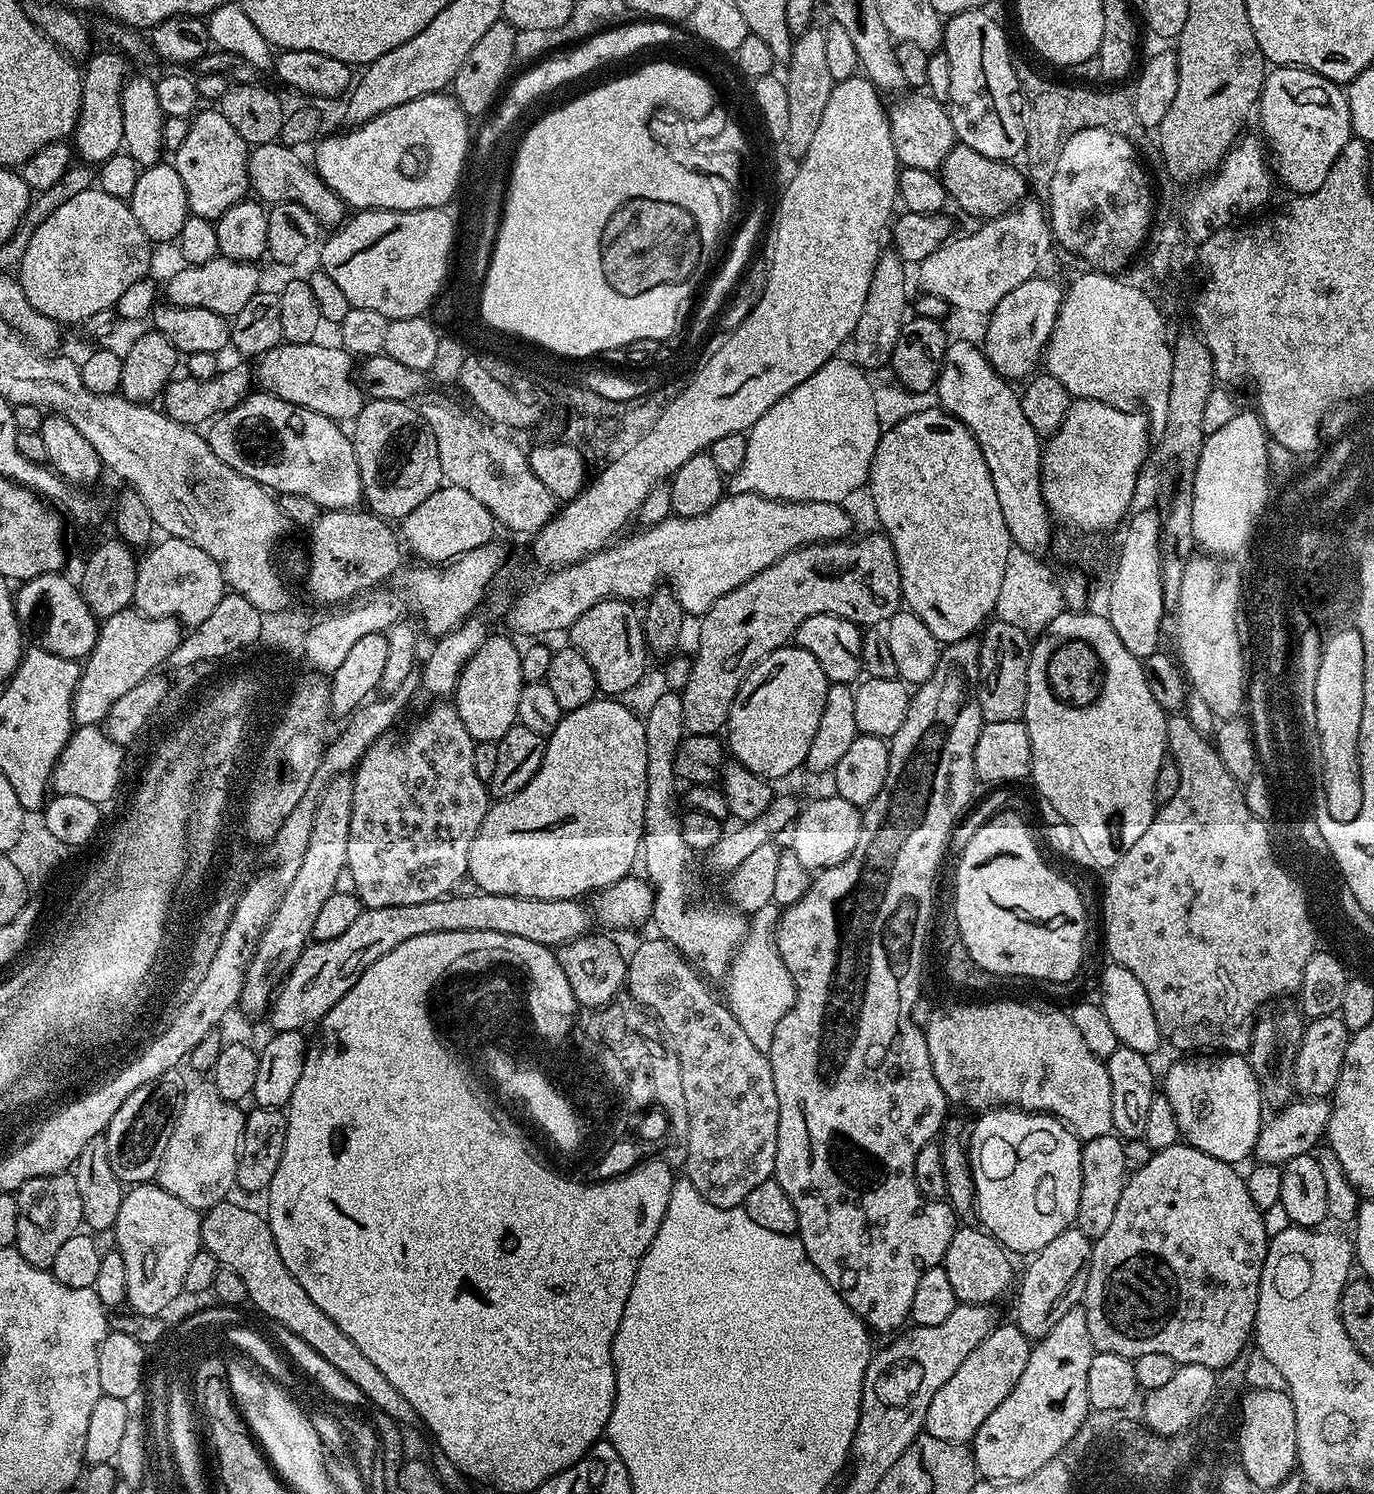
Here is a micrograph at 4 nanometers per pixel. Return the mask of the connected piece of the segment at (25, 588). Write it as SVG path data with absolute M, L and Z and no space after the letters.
M47 572L33 580L23 581L15 589L14 599L21 629L35 647L77 662L83 661L92 653L98 631L96 615L90 606L86 606L79 587L73 581L71 584L64 574Z

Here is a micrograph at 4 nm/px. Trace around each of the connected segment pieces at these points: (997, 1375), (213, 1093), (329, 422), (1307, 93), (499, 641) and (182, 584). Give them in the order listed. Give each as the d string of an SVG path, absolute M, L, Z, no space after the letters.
M1001 1323L974 1350L962 1361L962 1366L954 1370L954 1375L946 1381L946 1386L934 1394L934 1402L930 1402L930 1410L926 1410L924 1419L924 1432L934 1438L942 1438L942 1442L954 1442L955 1444L968 1444L976 1436L978 1426L990 1418L990 1413L1002 1403L1002 1398L1014 1390L1018 1378L1022 1378L1022 1370L1026 1370L1026 1362L1032 1353L1032 1344L1028 1337L1022 1334L1022 1330L1015 1323Z
M211 1083L196 1084L187 1089L183 1100L180 1101L180 1111L176 1113L176 1125L170 1134L170 1142L166 1146L166 1154L160 1163L160 1171L156 1173L155 1183L160 1185L162 1190L166 1190L170 1194L174 1194L174 1198L182 1198L182 1202L186 1202L186 1206L197 1210L207 1210L213 1208L215 1204L219 1204L221 1200L229 1195L228 1191L233 1191L236 1183L236 1160L240 1157L240 1139L244 1137L244 1117L243 1111L239 1112L237 1105L230 1100L224 1100L218 1094L218 1090L213 1088Z
M265 392L257 393L251 393L234 410L221 413L209 425L206 439L214 454L244 477L258 482L273 493L310 498L310 502L318 502L321 510L355 509L361 503L364 491L351 435L345 429L343 432L340 429L343 427L337 421L308 407L300 407Z
M1276 66L1271 69L1264 77L1264 85L1260 91L1260 103L1258 105L1258 116L1260 112L1260 128L1263 139L1266 141L1267 147L1270 149L1270 167L1274 173L1275 179L1280 180L1286 187L1292 191L1292 194L1303 194L1305 192L1313 192L1318 190L1318 186L1322 186L1322 182L1326 182L1326 174L1330 174L1330 166L1334 166L1334 162L1338 158L1338 154L1342 154L1342 150L1346 146L1346 142L1353 140L1352 127L1350 126L1350 106L1348 105L1347 91L1341 85L1336 84L1332 80L1322 78L1322 74L1312 72L1309 68L1293 68L1291 66Z
M489 635L476 655L464 666L464 673L456 683L454 703L462 726L470 730L472 739L479 742L498 742L518 723L518 698L524 689L521 649L515 648L504 636Z
M170 536L161 541L153 543L136 565L132 604L137 612L150 618L179 620L184 626L206 622L226 591L222 565L206 550L198 550L198 546L185 540Z

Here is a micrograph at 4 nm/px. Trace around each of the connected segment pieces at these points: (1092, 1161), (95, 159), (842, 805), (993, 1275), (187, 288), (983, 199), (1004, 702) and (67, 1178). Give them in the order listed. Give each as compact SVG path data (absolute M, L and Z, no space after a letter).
M1109 1134L1102 1138L1083 1141L1080 1153L1082 1154L1082 1194L1078 1198L1078 1214L1074 1225L1082 1234L1086 1234L1088 1239L1095 1242L1106 1234L1106 1229L1110 1227L1110 1221L1114 1218L1114 1209L1118 1207L1118 1198L1122 1198L1124 1181L1129 1175L1128 1156L1124 1153L1125 1141L1115 1134Z
M93 51L82 68L82 102L74 133L74 152L83 163L99 166L124 147L122 134L122 90L128 80L129 57L123 51Z
M829 794L829 796L814 800L801 809L792 826L790 850L809 872L832 868L849 857L858 844L861 818L861 809L838 795Z
M976 1226L957 1227L956 1233L954 1234L954 1238L950 1238L950 1246L946 1246L946 1254L944 1255L944 1263L942 1266L946 1270L947 1276L950 1277L950 1286L953 1288L954 1294L956 1295L956 1299L957 1301L959 1301L959 1303L961 1304L987 1304L989 1302L996 1302L996 1299L998 1299L999 1296L1003 1294L1004 1288L1010 1287L1009 1289L1011 1289L1013 1287L1013 1284L1014 1284L1014 1276L1012 1280L1013 1257L1009 1255L1004 1245L999 1244L999 1242L997 1242L996 1239L993 1238L992 1236L989 1236L987 1232L981 1230L979 1227L976 1227L977 1229L972 1228L972 1227L976 1227Z
M221 255L205 264L180 266L180 269L168 280L167 303L176 304L179 308L205 308L219 316L236 317L246 302L249 302L256 292L261 291L260 272L256 267L255 263L247 260L227 260Z
M958 142L946 154L938 175L953 205L956 203L968 216L980 216L981 221L986 221L1009 212L1029 195L1025 173L1016 166L1012 162L986 158L986 154L978 154L978 150L970 150L970 146Z
M996 618L983 629L979 641L980 661L974 695L980 708L980 717L986 722L1014 722L1021 719L1026 706L1026 686L1033 646L1029 633Z
M75 1175L39 1176L30 1178L15 1193L18 1206L18 1234L14 1245L32 1268L51 1269L54 1257L71 1236L84 1224L82 1197L78 1195Z

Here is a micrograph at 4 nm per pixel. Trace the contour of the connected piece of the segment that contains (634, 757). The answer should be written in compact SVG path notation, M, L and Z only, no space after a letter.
M593 698L586 706L578 706L573 712L564 712L561 715L560 721L556 723L556 728L546 737L544 746L544 757L542 758L542 766L538 766L538 770L534 774L534 778L530 778L530 782L526 782L526 786L522 786L522 790L518 790L513 796L505 796L497 799L495 803L489 807L486 818L482 822L482 826L478 830L478 834L474 838L474 846L470 846L470 862L468 863L468 876L473 880L475 887L482 892L489 892L490 894L510 894L518 898L542 898L543 900L580 900L587 897L589 894L601 892L603 888L608 888L614 882L618 882L622 878L626 878L633 871L632 868L637 867L638 857L642 852L642 841L644 839L644 815L646 814L646 730L644 729L643 719L636 713L632 712L616 698Z

